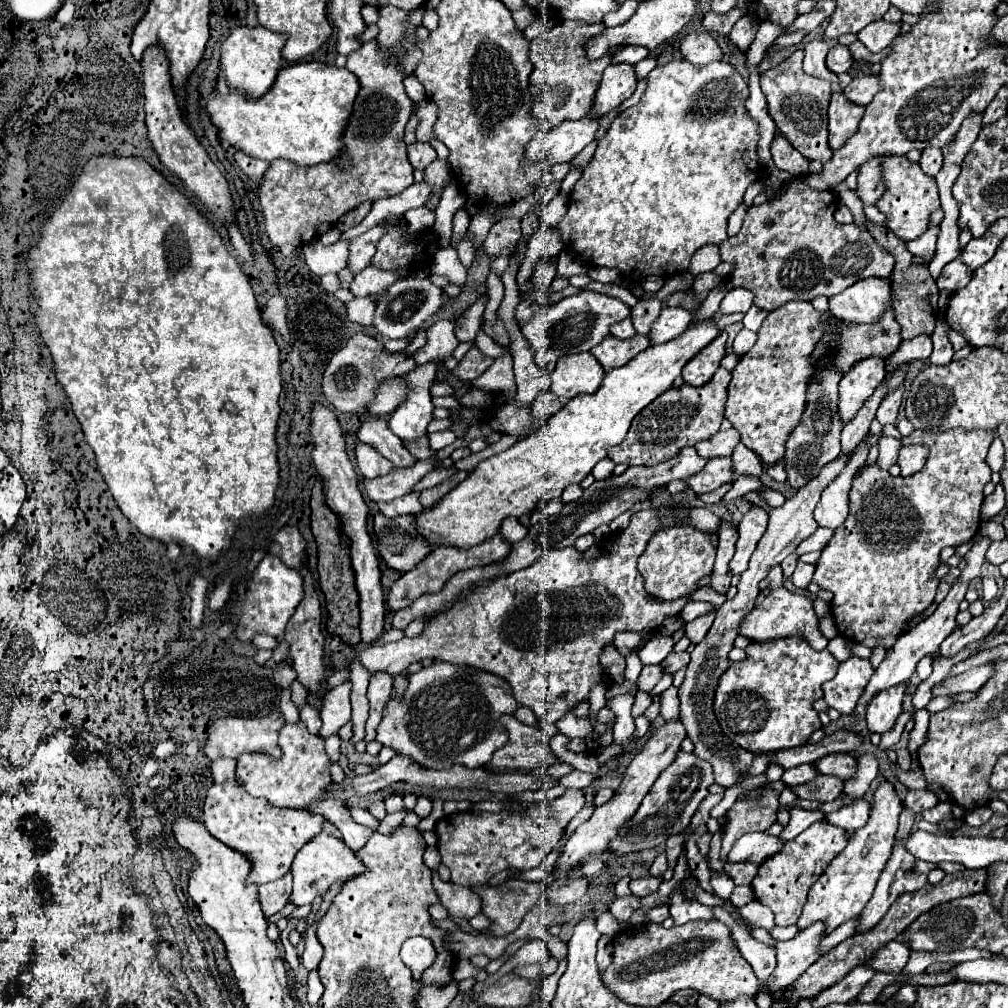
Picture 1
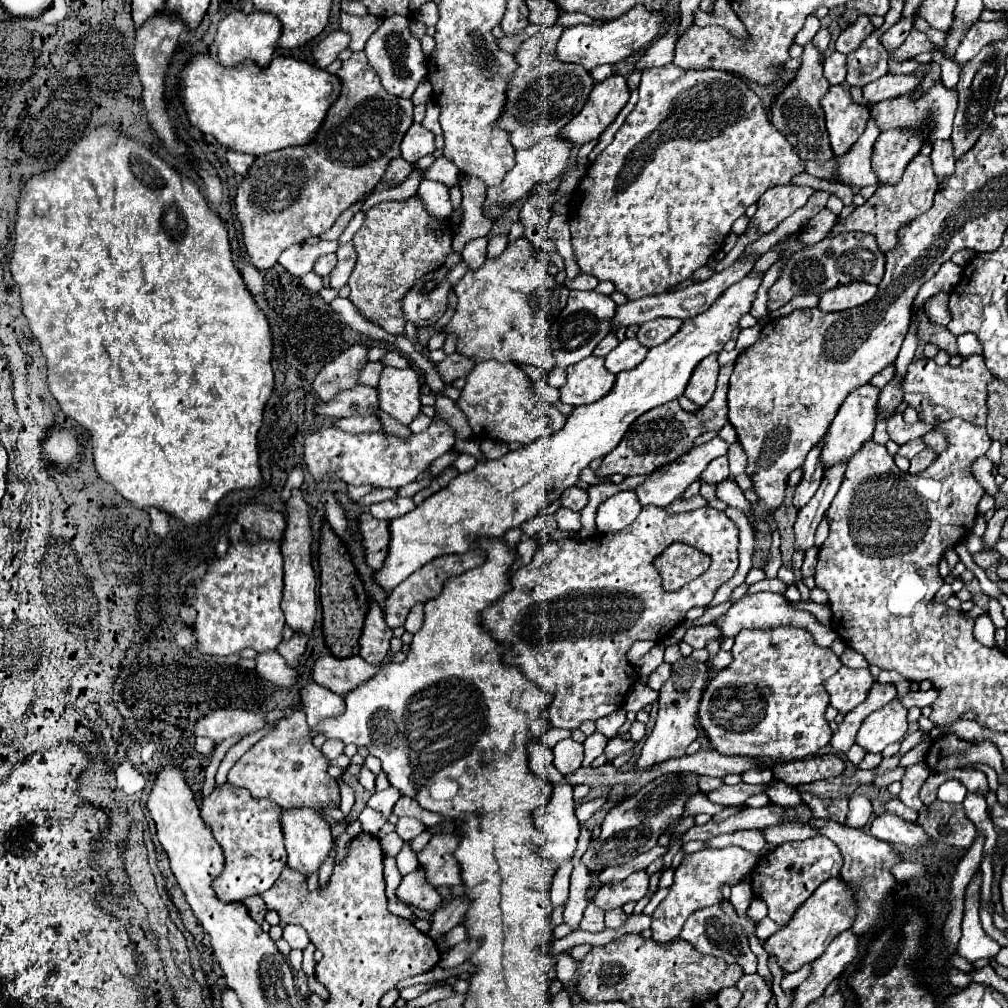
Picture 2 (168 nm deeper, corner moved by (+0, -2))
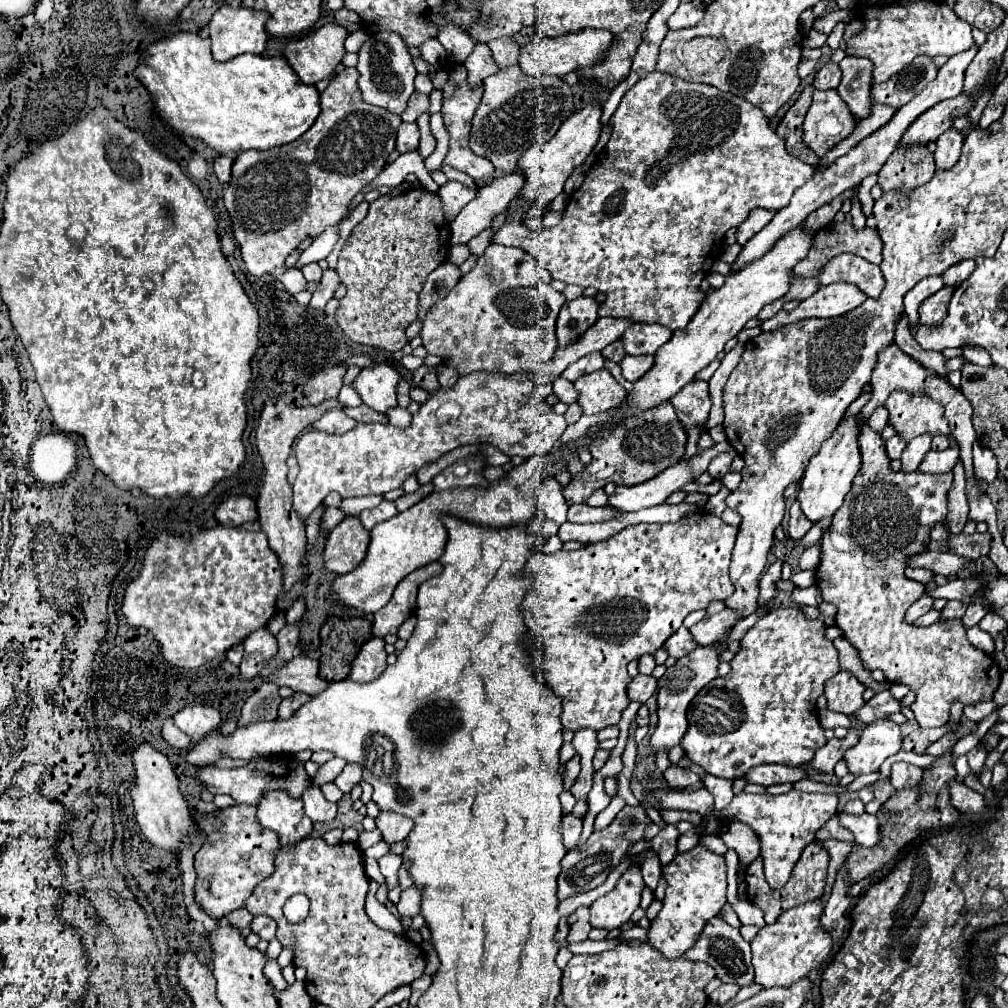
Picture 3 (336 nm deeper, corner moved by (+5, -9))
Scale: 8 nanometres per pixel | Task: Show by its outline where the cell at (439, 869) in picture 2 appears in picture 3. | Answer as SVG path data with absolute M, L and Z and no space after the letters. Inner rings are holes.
M409 887L401 893L401 901L397 903L397 911L401 917L415 917L421 909L421 891L417 887Z

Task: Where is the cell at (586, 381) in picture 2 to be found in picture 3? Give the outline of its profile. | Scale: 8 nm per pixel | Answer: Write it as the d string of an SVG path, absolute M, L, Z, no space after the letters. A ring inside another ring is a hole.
M607 369L583 375L575 383L579 391L577 403L583 407L585 415L597 415L613 407L621 407L627 399L627 391L613 379Z

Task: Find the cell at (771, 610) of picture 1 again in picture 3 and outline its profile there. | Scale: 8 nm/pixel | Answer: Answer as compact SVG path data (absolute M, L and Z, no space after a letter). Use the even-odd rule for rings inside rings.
M723 609L715 615L705 615L697 625L689 629L689 633L697 645L709 645L717 637L721 637L721 631L733 627L735 623L737 623L737 617L733 615L733 611Z

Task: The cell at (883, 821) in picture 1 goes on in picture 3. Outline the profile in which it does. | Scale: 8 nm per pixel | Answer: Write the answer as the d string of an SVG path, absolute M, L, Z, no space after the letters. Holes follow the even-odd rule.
M821 901L805 903L801 907L793 907L777 917L773 925L765 925L759 929L757 937L751 941L753 951L753 981L763 989L769 987L791 987L795 981L805 977L811 969L819 967L833 949L833 939L819 927L823 905Z

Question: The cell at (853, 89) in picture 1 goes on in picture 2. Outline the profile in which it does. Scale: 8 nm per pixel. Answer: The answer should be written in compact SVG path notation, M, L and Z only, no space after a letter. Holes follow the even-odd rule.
M884 74L882 78L866 84L866 86L862 88L862 94L864 94L864 98L866 98L870 104L874 104L874 102L880 102L880 100L886 100L886 98L894 98L894 96L908 94L908 92L912 92L916 86L918 86L918 78L912 76L912 74L906 74L906 76Z

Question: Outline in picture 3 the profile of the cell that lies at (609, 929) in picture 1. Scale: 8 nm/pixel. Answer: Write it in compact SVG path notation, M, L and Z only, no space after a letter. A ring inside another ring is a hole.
M577 907L575 911L577 915L577 921L573 925L569 925L569 935L567 935L567 943L573 943L573 941L585 941L587 935L589 935L589 907Z

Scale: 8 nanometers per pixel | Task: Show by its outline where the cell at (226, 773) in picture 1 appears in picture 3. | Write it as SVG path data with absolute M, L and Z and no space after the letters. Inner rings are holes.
M167 719L167 723L161 725L161 737L171 747L177 747L177 749L189 749L191 747L191 739L181 729L177 729L171 719Z

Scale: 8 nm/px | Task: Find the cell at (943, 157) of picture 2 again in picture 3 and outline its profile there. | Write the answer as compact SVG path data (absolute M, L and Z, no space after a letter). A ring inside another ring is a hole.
M953 127L949 131L945 131L937 139L937 151L935 151L937 169L953 167L961 155L961 147L963 147L963 135Z

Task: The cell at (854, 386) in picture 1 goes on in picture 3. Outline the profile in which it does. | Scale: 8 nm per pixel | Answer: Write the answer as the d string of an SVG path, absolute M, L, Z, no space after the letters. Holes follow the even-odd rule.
M849 417L843 419L837 425L837 431L833 431L833 435L821 445L821 451L809 461L809 467L801 479L801 487L799 487L799 495L797 501L801 505L801 511L805 513L805 517L811 523L819 523L823 519L831 519L837 511L837 507L841 507L845 495L851 489L851 481L859 471L859 451L857 451L857 431L861 425L857 425L857 417Z

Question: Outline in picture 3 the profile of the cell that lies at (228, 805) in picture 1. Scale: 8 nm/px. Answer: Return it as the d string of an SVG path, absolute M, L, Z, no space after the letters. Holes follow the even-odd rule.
M233 805L217 809L199 823L207 833L205 845L195 855L195 903L213 919L223 919L227 913L243 907L253 887L273 873L273 861L279 849L279 837L271 829L257 823L255 805Z

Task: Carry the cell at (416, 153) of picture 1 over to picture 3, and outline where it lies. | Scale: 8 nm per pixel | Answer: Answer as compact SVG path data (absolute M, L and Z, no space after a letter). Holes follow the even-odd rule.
M401 123L397 131L397 151L413 151L419 147L419 127L417 123Z

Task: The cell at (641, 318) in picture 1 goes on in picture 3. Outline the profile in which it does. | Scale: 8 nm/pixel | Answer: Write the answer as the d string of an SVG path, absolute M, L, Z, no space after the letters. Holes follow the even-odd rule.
M613 341L613 343L609 343L609 345L601 351L601 355L603 355L607 361L621 363L621 359L625 357L625 351L621 349L621 341Z

